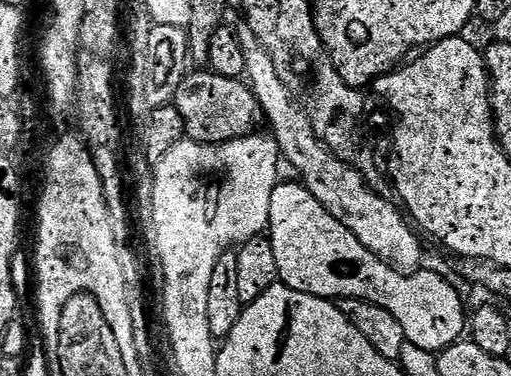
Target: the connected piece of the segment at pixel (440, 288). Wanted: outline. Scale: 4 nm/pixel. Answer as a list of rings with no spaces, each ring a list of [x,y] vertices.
[[[280,180],[271,192],[269,240],[282,284],[314,297],[352,297],[385,307],[401,323],[407,344],[421,351],[438,355],[460,340],[468,328],[469,313],[463,310],[463,297],[441,274],[428,267],[403,273],[373,255],[298,180]]]

